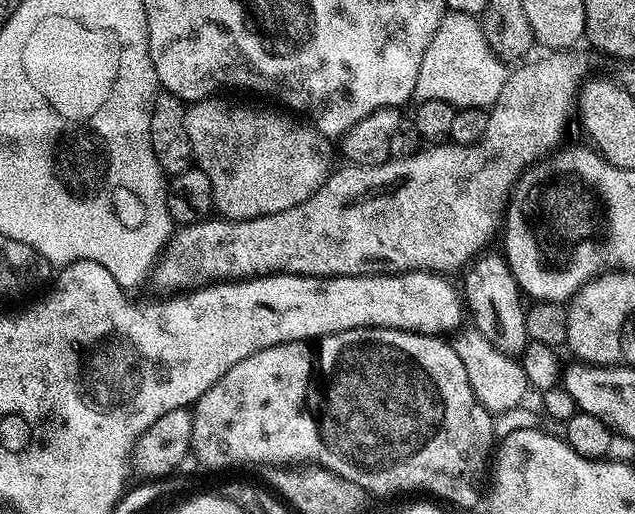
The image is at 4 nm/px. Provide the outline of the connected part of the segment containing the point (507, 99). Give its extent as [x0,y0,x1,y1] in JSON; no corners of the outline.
[154,52,580,290]

